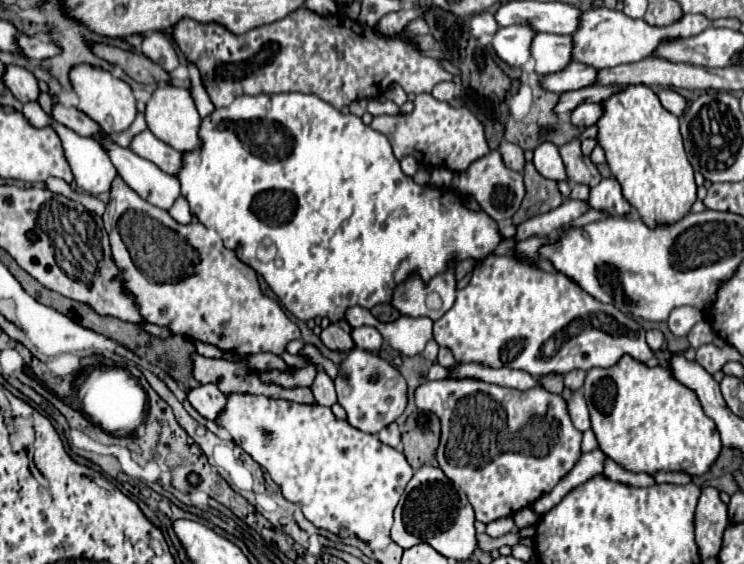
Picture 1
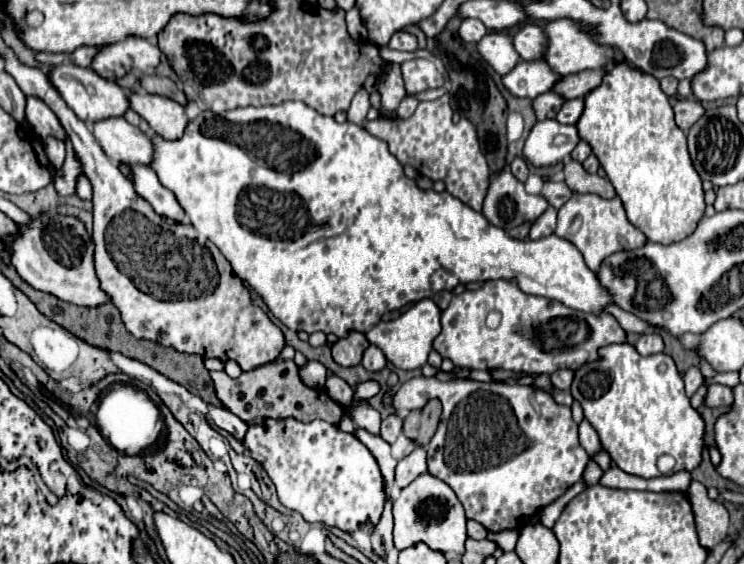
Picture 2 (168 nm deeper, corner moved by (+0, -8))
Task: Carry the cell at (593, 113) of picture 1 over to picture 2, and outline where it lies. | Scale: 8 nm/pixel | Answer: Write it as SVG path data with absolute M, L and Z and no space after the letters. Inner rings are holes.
M565 100L561 112L557 114L557 120L559 120L561 124L571 124L571 126L575 126L575 124L579 122L581 114L583 114L583 106L585 106L583 100Z

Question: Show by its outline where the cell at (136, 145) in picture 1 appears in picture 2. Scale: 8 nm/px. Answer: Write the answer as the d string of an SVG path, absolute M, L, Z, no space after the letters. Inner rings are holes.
M113 118L103 120L101 124L93 124L93 136L113 162L139 162L139 164L153 162L155 146L151 134L141 132L125 118Z

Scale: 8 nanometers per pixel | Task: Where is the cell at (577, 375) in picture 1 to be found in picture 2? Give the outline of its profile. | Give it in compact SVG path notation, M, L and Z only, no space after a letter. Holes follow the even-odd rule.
M571 370L553 372L553 374L551 374L551 382L553 382L559 390L569 390L569 388L571 388L571 382L573 382L573 372L571 372Z

